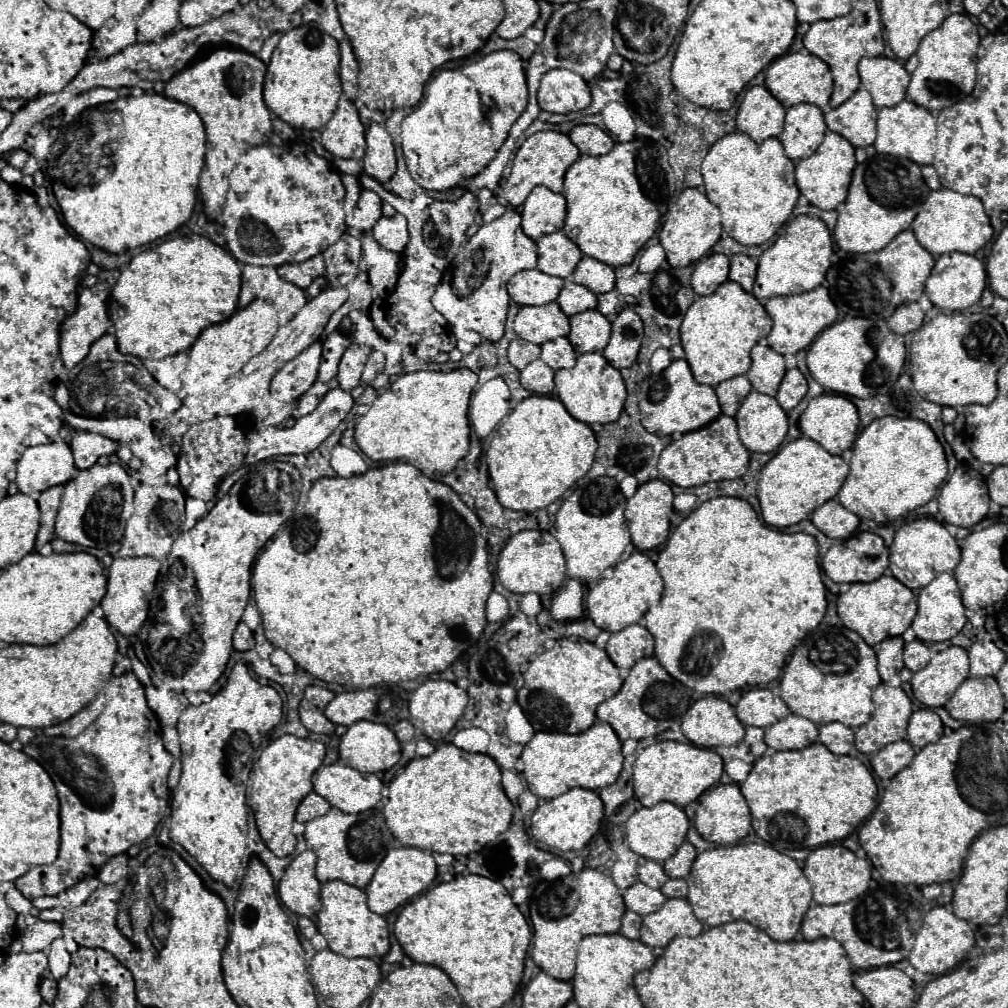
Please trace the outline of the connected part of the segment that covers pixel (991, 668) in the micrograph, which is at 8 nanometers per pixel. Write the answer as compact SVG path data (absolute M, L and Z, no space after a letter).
M975 641L967 649L967 657L969 657L969 665L971 665L971 669L969 669L971 677L995 675L1005 661L1005 653L991 641Z

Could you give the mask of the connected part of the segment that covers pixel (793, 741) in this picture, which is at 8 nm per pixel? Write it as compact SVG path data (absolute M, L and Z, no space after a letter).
M789 713L781 721L765 729L765 743L777 751L781 749L803 749L817 741L817 727L807 717Z

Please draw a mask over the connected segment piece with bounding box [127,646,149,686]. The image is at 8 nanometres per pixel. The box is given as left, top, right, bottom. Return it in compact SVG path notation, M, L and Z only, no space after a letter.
M129 646L127 656L132 661L132 672L139 679L143 686L148 685L149 682L149 669L143 663L141 663L136 655L133 646Z

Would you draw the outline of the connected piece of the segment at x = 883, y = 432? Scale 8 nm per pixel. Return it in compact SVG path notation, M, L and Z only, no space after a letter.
M885 415L869 423L853 445L849 477L837 493L843 507L859 518L869 517L879 525L906 517L911 509L925 505L939 491L947 475L947 461L941 443L929 425L913 419Z

